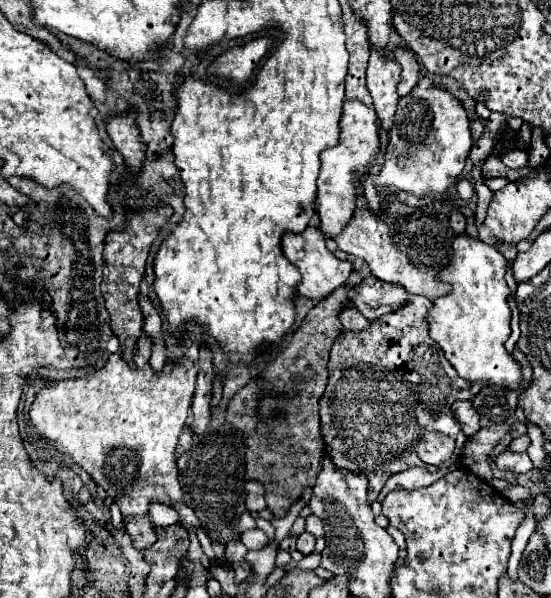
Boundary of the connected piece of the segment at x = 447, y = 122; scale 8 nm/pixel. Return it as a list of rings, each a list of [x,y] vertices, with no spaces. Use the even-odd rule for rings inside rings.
[[[422,77],[422,81],[398,103],[384,163],[374,177],[374,183],[378,183],[378,187],[408,191],[418,197],[444,197],[448,187],[458,181],[470,149],[470,121],[462,103],[446,89],[436,87],[432,79]]]

